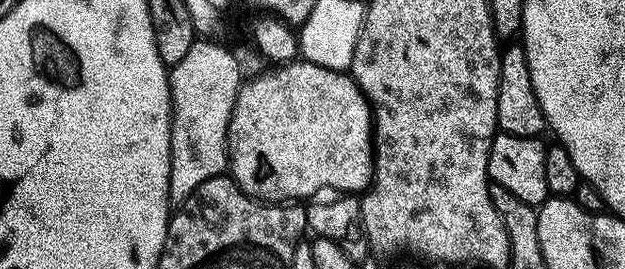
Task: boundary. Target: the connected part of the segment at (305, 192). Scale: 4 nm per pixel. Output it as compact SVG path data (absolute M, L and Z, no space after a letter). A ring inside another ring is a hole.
M295 61L277 69L270 69L267 75L254 79L245 84L238 93L238 100L234 106L234 115L230 118L230 137L228 140L228 171L233 179L238 182L240 189L251 199L265 201L271 205L286 205L291 201L313 200L313 195L321 191L340 191L336 193L365 192L371 186L376 175L376 131L372 126L372 107L361 87L354 82L349 74L340 71L331 71L325 66Z

